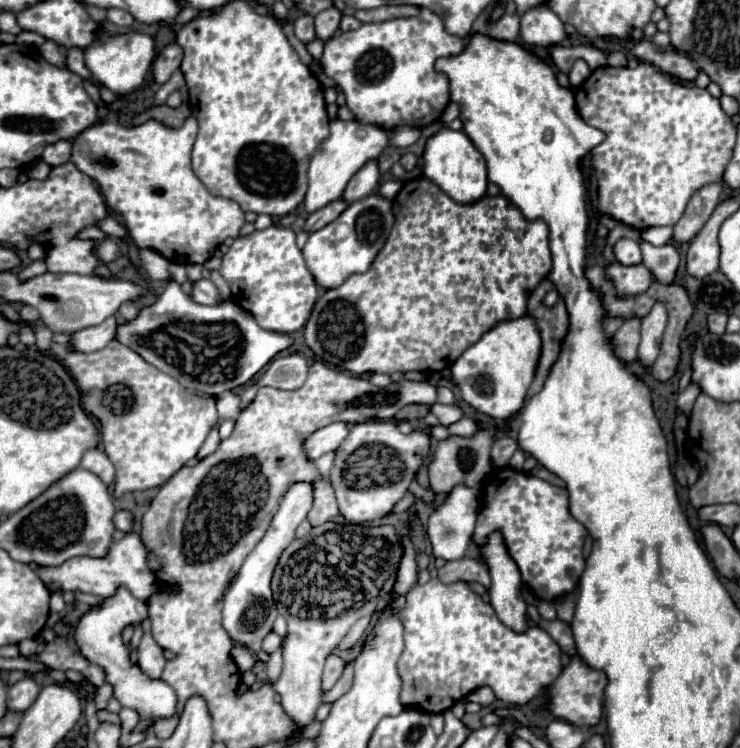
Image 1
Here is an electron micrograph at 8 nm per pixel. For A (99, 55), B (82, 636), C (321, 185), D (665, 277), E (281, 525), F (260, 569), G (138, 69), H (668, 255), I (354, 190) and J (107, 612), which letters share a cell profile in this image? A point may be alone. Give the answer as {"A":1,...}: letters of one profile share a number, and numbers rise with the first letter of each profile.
{"A":1,"B":2,"C":3,"D":4,"E":5,"F":5,"G":1,"H":4,"I":6,"J":2}

